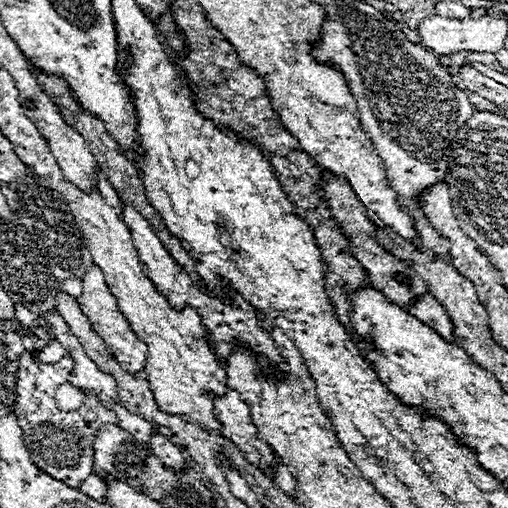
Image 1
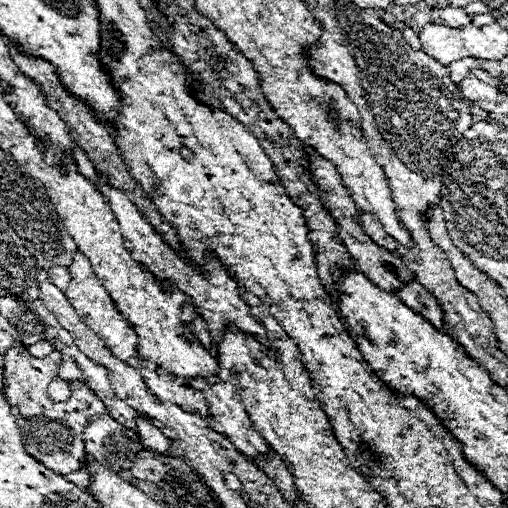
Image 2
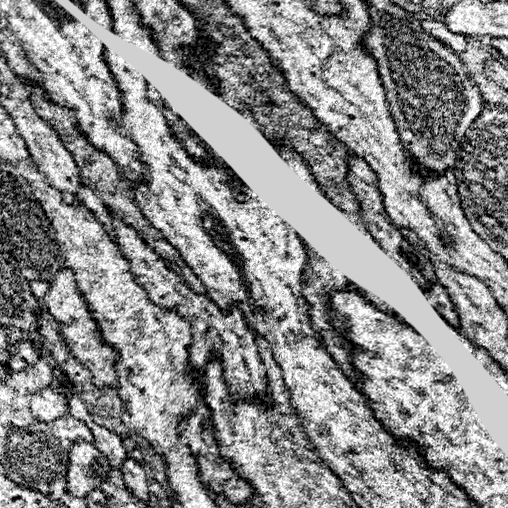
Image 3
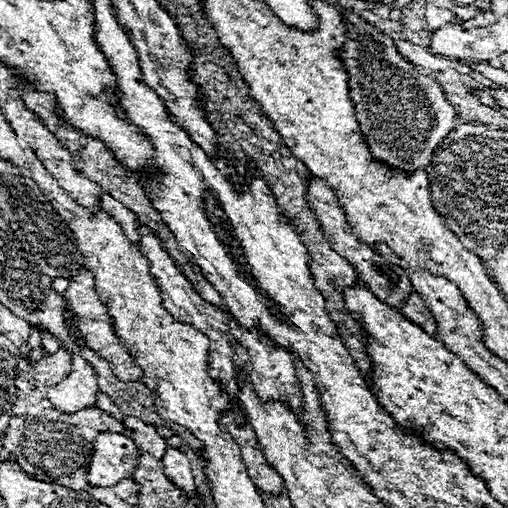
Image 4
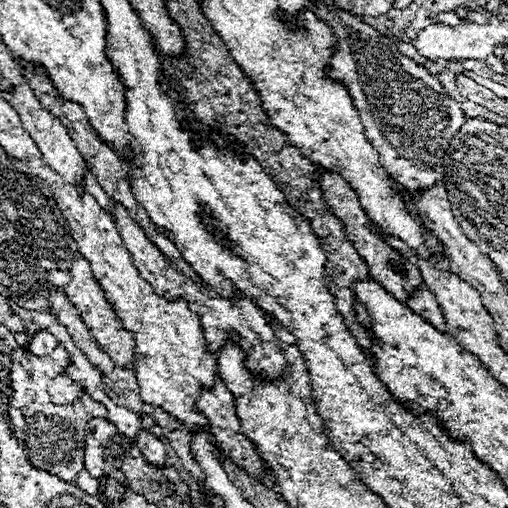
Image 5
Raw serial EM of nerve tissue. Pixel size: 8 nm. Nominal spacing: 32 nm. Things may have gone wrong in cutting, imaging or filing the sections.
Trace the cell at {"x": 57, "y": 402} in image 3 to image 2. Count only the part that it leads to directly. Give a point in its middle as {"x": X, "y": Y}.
{"x": 60, "y": 392}

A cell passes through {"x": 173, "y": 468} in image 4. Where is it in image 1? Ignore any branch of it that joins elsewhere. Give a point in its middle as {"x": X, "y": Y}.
{"x": 162, "y": 448}

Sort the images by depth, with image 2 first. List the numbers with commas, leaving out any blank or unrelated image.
2, 1, 5, 3, 4

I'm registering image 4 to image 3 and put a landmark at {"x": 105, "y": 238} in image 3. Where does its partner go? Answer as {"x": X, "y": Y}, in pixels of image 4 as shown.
{"x": 124, "y": 236}

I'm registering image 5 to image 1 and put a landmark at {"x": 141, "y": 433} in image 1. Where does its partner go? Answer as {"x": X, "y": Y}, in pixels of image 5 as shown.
{"x": 127, "y": 425}

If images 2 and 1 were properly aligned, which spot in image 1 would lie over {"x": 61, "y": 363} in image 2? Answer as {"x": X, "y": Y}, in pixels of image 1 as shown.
{"x": 71, "y": 370}

